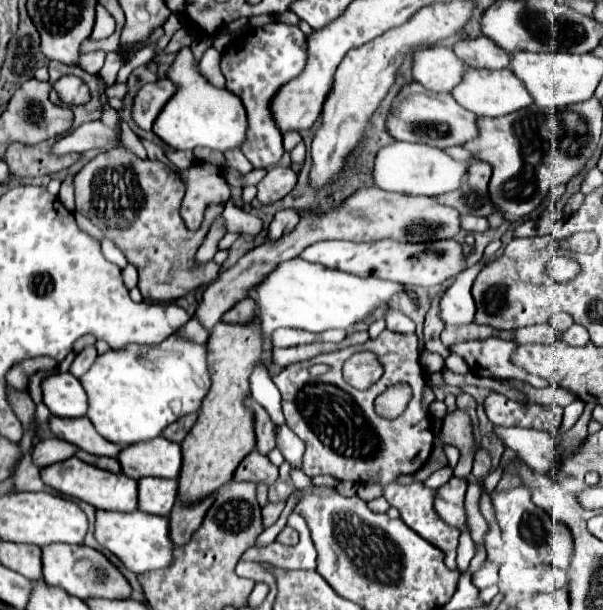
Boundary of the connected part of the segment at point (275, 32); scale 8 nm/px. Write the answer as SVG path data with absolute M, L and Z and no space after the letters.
M271 22L249 30L247 34L229 42L221 56L221 72L225 76L225 88L241 98L247 110L247 134L241 144L241 152L253 164L253 168L275 166L283 156L283 138L275 126L269 110L269 102L281 84L299 76L305 66L305 34L299 26Z

